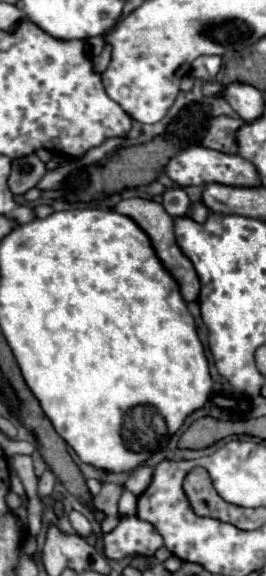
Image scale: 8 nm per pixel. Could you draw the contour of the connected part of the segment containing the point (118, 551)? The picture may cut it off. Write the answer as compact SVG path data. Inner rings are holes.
M123 516L117 528L109 534L103 534L101 538L105 542L107 558L113 560L121 560L133 554L153 556L155 550L163 546L161 534L149 522L143 522L137 516Z

